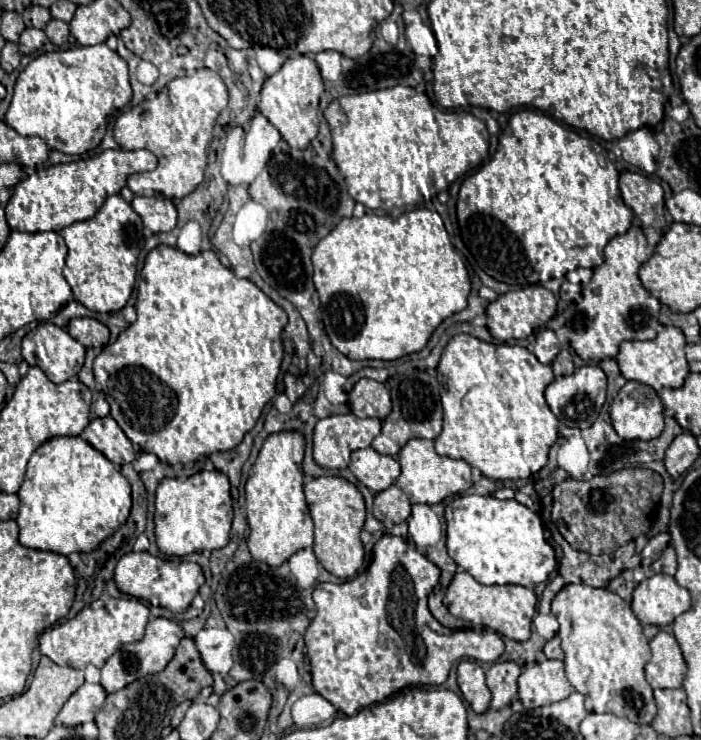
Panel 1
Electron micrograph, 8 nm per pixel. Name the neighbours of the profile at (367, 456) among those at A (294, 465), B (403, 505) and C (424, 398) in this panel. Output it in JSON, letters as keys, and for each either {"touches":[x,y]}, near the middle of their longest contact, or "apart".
{"A":"apart","B":{"touches":[384,489]},"C":{"touches":[383,453]}}

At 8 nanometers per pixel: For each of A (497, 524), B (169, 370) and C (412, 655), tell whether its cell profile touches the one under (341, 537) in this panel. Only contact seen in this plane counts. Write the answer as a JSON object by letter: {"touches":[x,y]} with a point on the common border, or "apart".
{"A":"apart","B":"apart","C":{"touches":[356,574]}}

